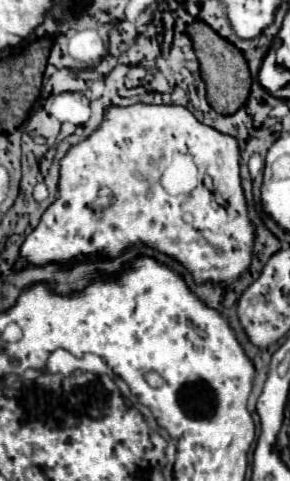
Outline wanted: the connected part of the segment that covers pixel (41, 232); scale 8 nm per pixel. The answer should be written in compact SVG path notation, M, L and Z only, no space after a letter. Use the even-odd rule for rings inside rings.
M179 105L111 107L103 125L83 143L71 147L69 153L61 159L59 199L49 205L49 209L41 217L39 227L25 239L17 267L23 267L25 261L43 265L49 261L87 259L95 255L117 257L125 247L133 243L147 243L161 253L175 257L191 271L195 281L231 283L249 269L253 225L247 219L247 207L241 189L239 147L231 135L223 135L213 127L199 123L185 107ZM189 155L193 157L193 163L197 167L195 185L185 193L167 193L161 185L163 171L167 169L167 165L181 165L181 161L183 165L187 165ZM101 185L109 185L113 195L101 197Z

